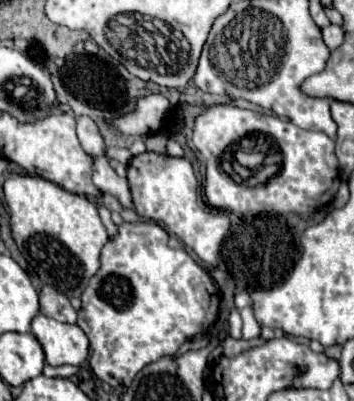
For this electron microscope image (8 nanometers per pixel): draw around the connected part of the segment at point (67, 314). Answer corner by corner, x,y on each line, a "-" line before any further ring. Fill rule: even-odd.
45,285
41,289
39,303
41,303
41,313
47,315
47,317
53,317
53,319
65,321
65,323
75,323
77,321
77,311
71,307
69,299
49,285

